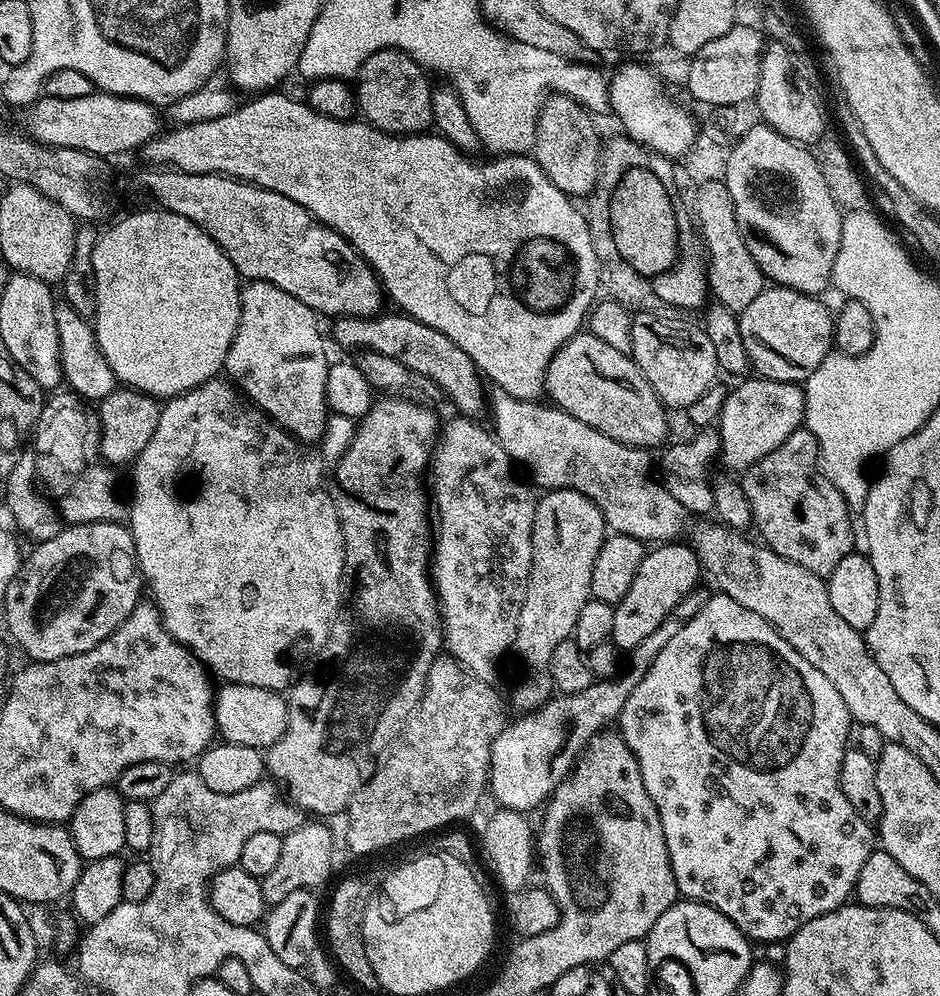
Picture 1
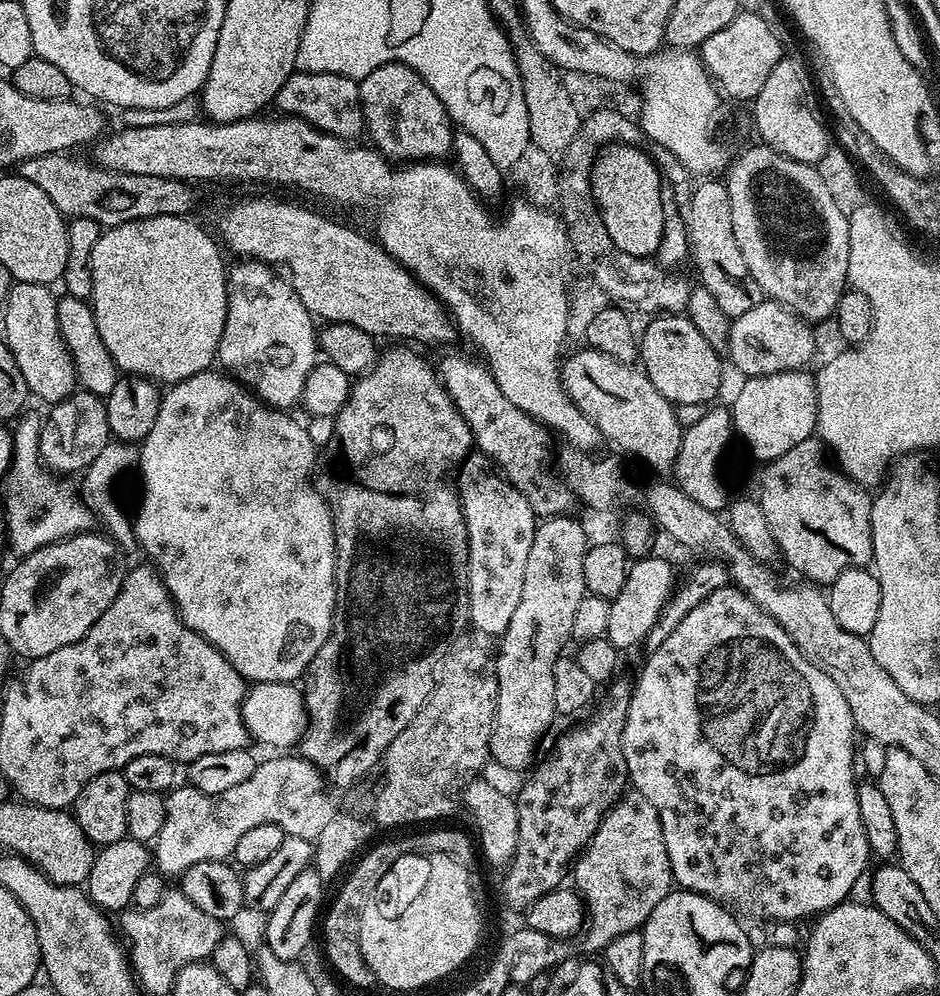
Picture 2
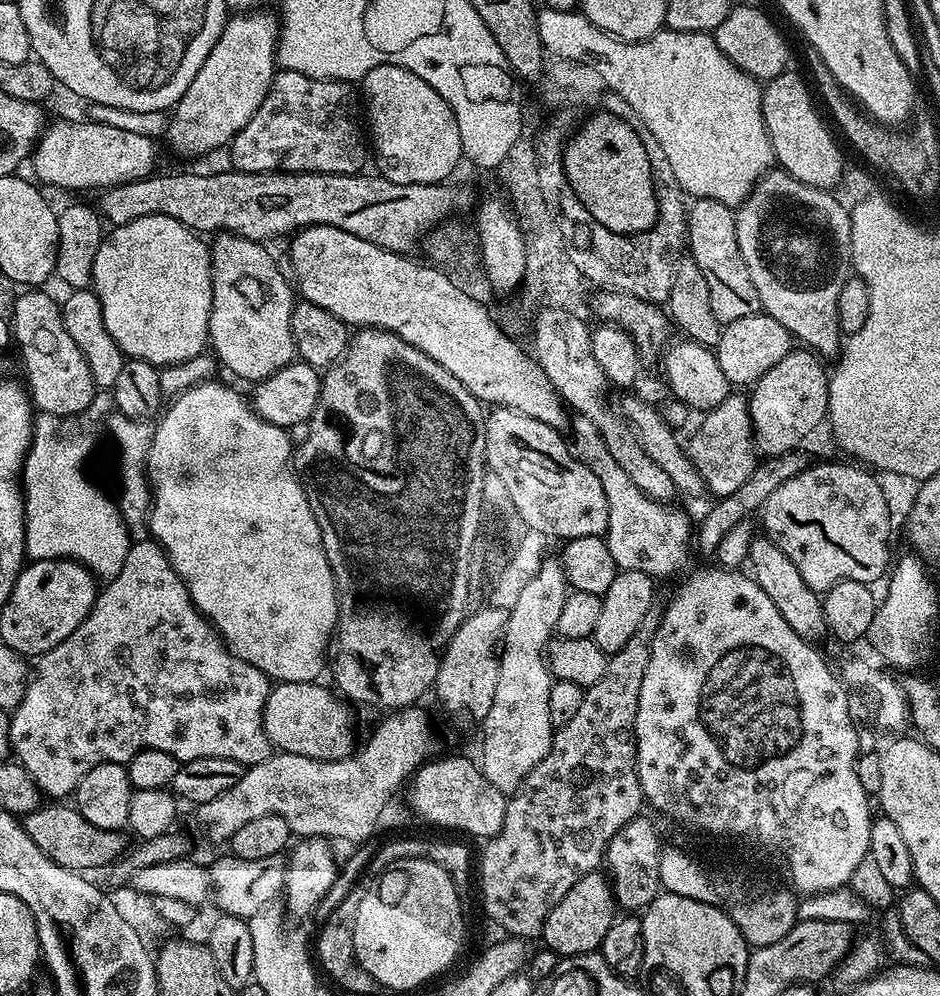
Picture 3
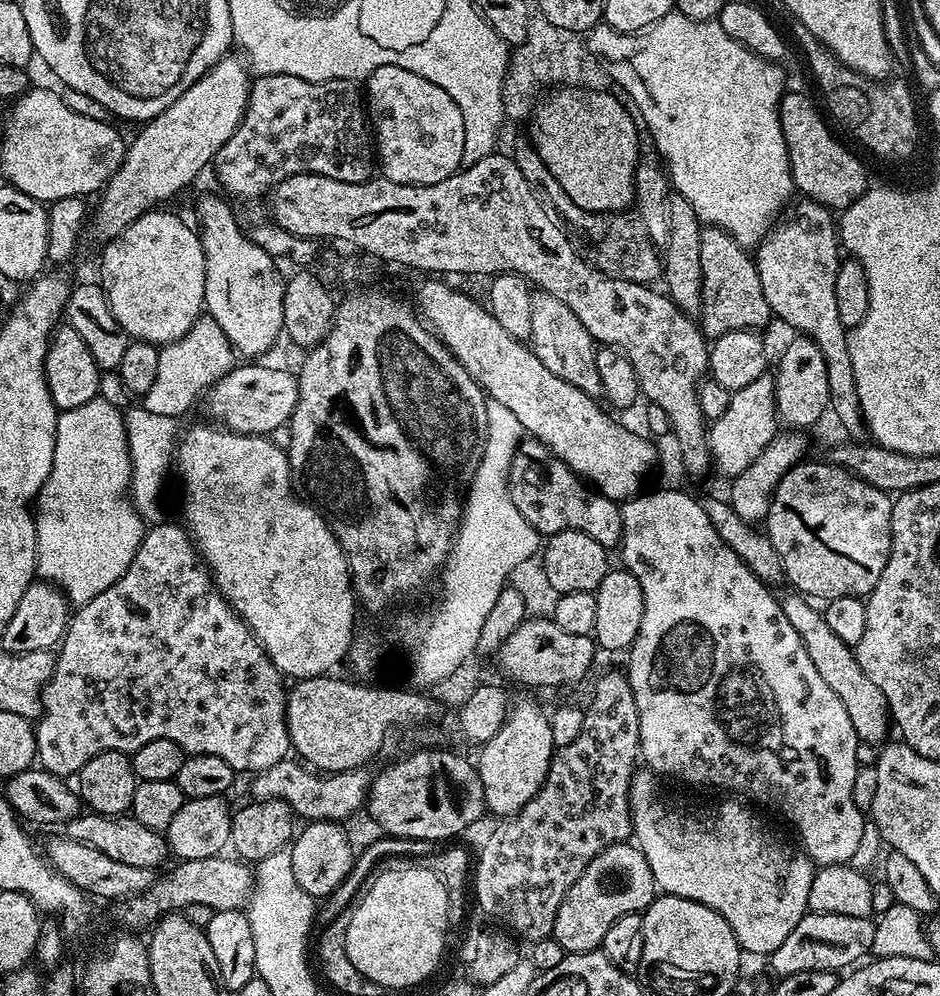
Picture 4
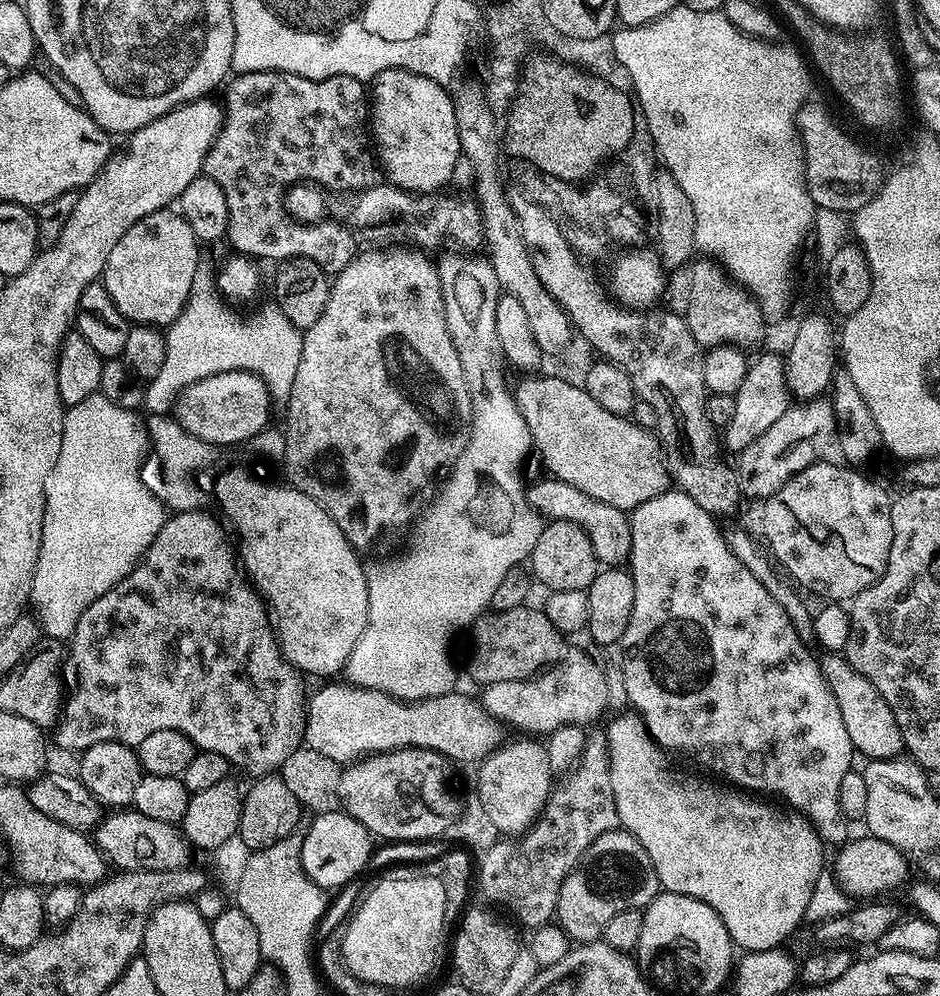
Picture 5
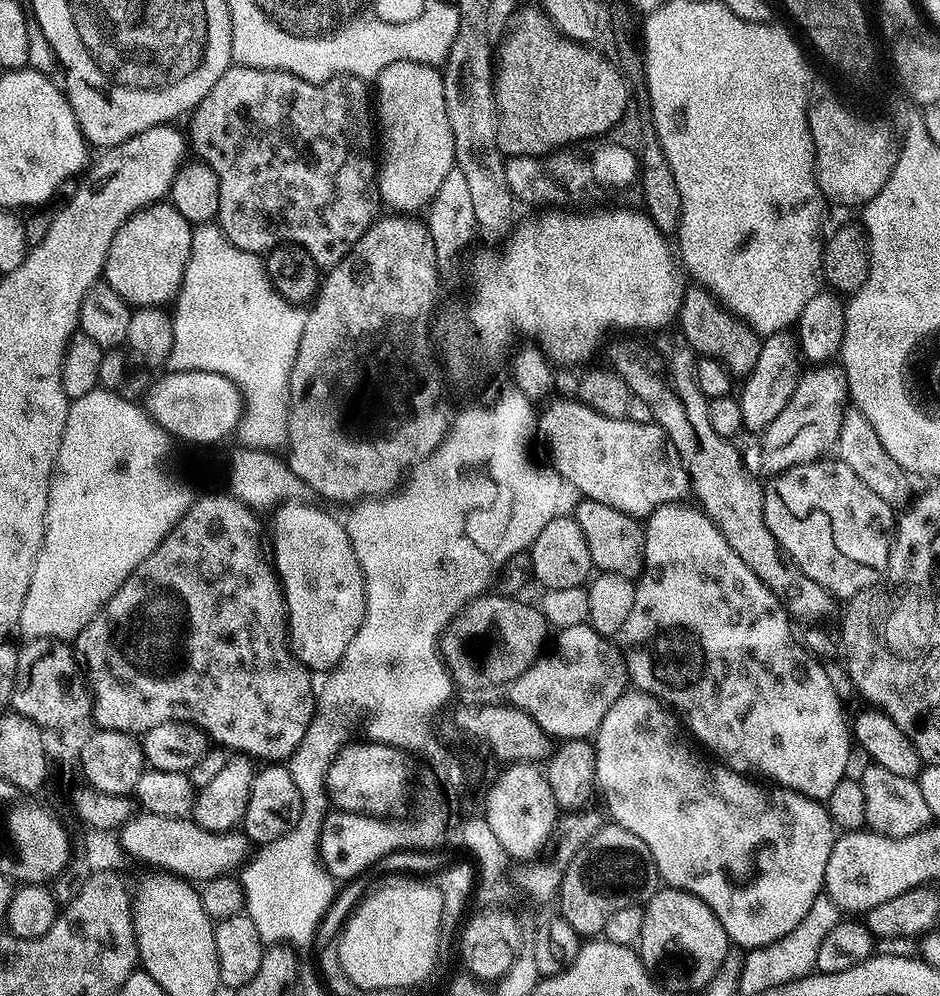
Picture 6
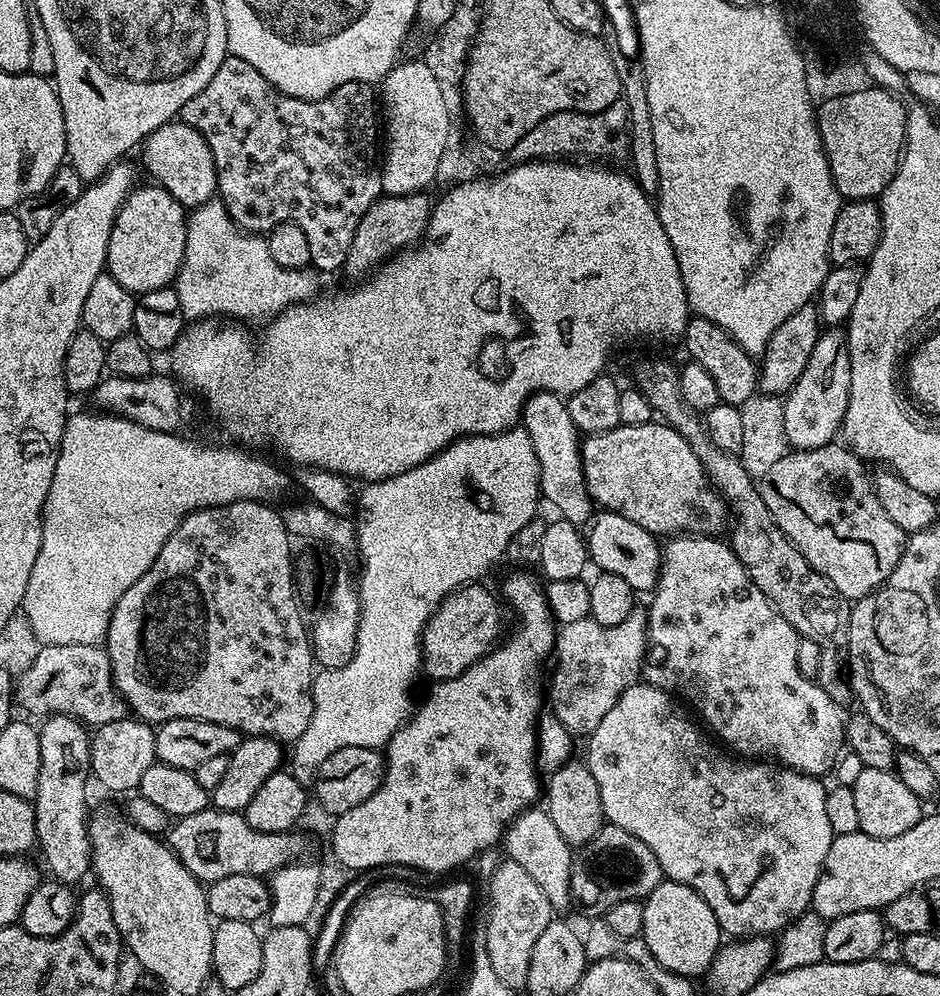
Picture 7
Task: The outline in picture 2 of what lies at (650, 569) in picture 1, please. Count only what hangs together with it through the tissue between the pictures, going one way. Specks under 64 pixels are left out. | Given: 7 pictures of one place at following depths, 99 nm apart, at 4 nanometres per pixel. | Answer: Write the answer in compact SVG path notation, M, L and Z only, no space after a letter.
M649 554L643 558L633 559L628 566L626 582L622 582L622 590L618 590L618 594L610 601L610 623L606 625L606 638L617 650L624 650L624 648L634 647L635 644L640 646L645 643L651 627L658 622L660 611L673 593L672 564L656 555Z

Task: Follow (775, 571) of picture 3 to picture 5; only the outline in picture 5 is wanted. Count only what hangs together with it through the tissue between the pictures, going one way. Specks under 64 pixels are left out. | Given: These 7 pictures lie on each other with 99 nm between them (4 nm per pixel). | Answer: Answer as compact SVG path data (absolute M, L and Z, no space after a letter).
M824 654L819 657L818 663L825 682L830 686L830 690L838 702L838 710L842 710L842 723L846 726L846 734L850 734L853 749L866 754L869 760L897 759L905 751L904 739L902 730L894 718L894 710L890 710L886 698L882 698L882 694L878 694L874 685L862 674L858 674L858 670L854 670L854 666L850 666L843 655Z

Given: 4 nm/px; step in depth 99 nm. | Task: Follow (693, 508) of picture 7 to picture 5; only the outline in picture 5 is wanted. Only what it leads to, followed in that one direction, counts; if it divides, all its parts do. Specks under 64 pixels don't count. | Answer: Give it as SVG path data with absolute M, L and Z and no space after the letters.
M544 376L541 380L522 381L514 395L532 435L535 455L540 455L541 462L552 471L549 473L555 479L574 486L574 490L582 490L582 494L590 494L590 498L598 498L598 502L606 502L606 506L614 506L627 513L650 502L650 498L669 491L668 466L662 459L659 439L628 416L615 416L610 414L610 410L602 410L602 406L598 406L598 402L594 402L579 383L571 384L560 376Z

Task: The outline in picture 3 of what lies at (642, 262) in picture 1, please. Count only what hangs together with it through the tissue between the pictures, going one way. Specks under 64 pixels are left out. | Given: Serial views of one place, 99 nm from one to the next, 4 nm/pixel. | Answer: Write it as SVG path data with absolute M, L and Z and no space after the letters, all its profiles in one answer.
M596 110L591 114L593 116L582 124L584 136L573 135L564 146L563 169L571 190L580 200L584 210L606 230L628 237L650 231L656 224L659 204L655 198L651 160L647 157L646 146L638 138L634 128L614 113Z

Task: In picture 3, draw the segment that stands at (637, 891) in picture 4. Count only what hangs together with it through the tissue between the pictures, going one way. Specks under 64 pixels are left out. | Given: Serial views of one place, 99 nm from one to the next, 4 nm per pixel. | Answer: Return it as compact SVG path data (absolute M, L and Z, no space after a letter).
M599 871L590 872L571 886L565 897L550 910L542 933L543 947L560 958L586 956L599 949L602 938L606 938L606 930L610 930L617 918L618 905L609 877Z

